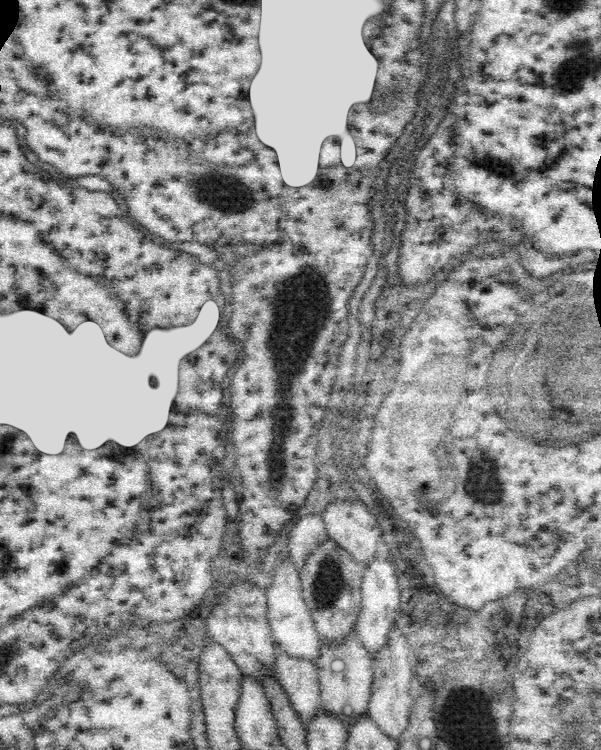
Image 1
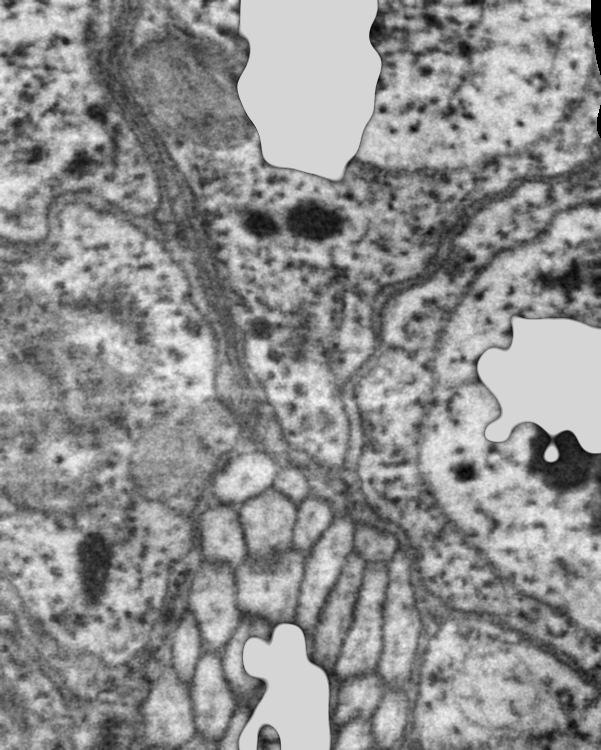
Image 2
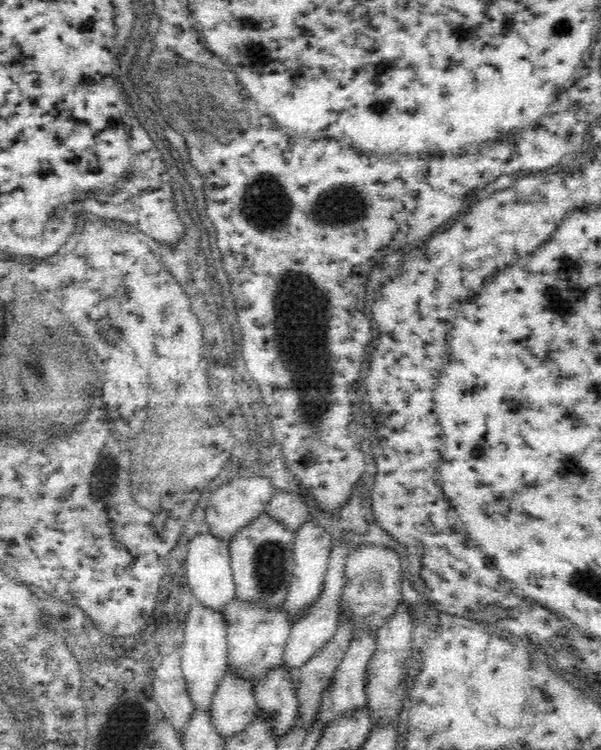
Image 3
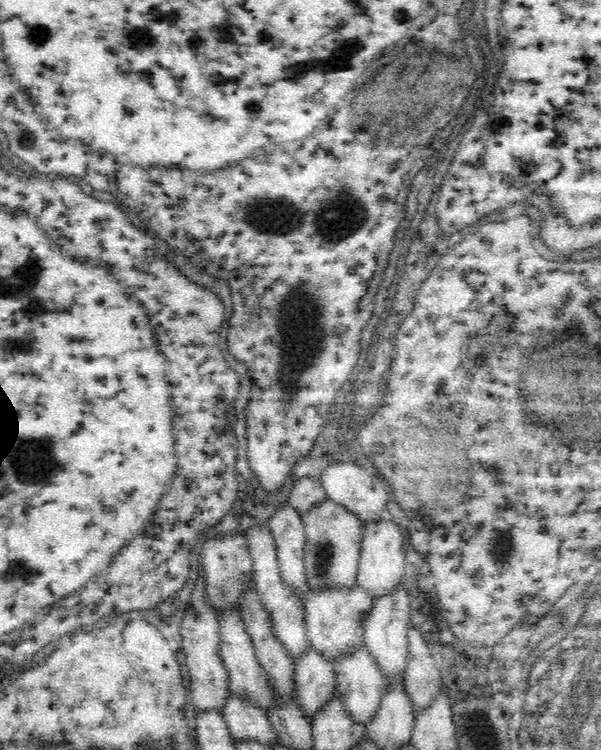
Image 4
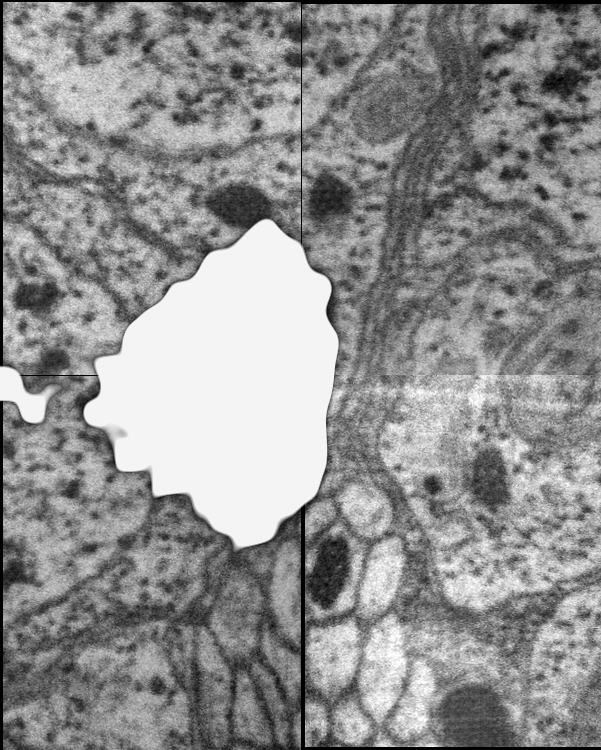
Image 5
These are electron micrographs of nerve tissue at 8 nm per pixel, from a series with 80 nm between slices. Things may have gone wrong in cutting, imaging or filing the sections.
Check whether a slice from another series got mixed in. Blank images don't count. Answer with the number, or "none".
none

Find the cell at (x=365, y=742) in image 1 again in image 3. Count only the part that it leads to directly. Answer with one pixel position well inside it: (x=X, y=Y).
(x=233, y=708)

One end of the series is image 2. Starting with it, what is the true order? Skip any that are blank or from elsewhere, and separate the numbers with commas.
2, 4, 3, 5, 1

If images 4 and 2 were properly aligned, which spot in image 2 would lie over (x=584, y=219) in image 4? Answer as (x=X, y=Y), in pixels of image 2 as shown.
(x=18, y=221)

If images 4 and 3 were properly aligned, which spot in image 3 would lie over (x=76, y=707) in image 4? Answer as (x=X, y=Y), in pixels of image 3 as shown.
(x=522, y=712)

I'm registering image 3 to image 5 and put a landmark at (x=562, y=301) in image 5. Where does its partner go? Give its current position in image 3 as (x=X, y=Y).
(x=55, y=299)

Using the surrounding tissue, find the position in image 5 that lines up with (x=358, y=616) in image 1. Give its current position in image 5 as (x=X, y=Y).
(x=353, y=612)

